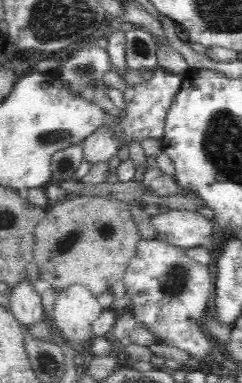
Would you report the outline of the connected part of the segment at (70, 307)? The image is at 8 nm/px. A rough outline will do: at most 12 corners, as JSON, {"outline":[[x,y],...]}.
{"outline":[[84,286],[64,288],[53,305],[55,329],[89,355],[102,311]]}

